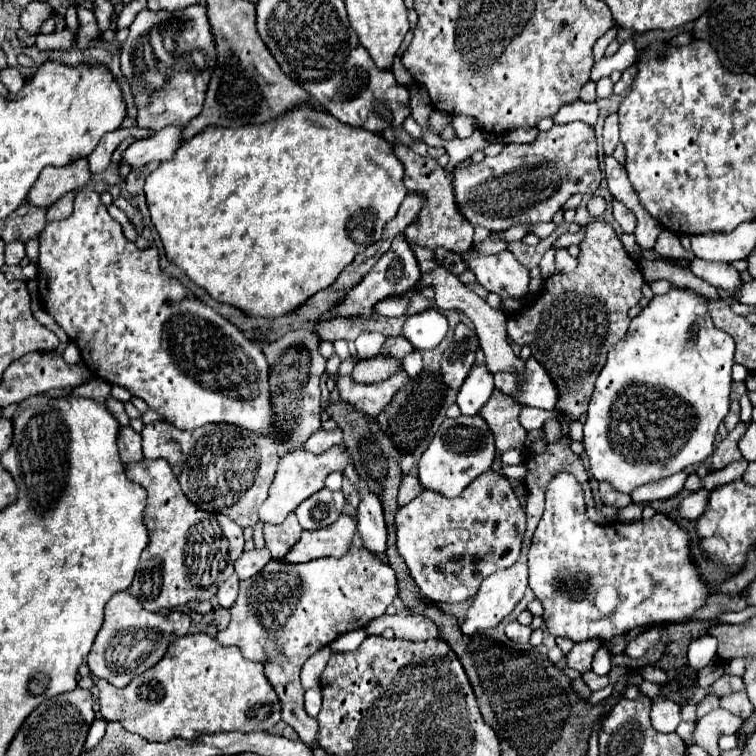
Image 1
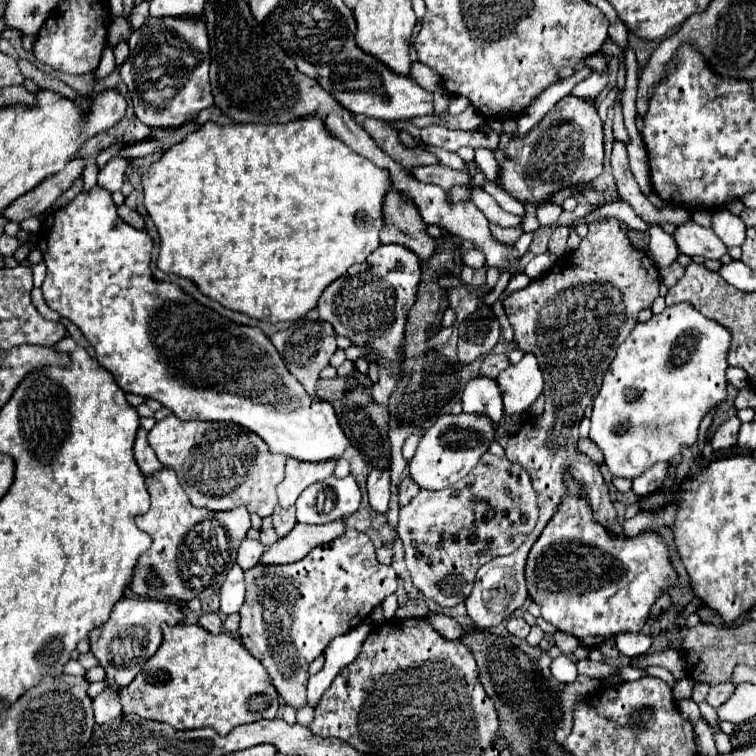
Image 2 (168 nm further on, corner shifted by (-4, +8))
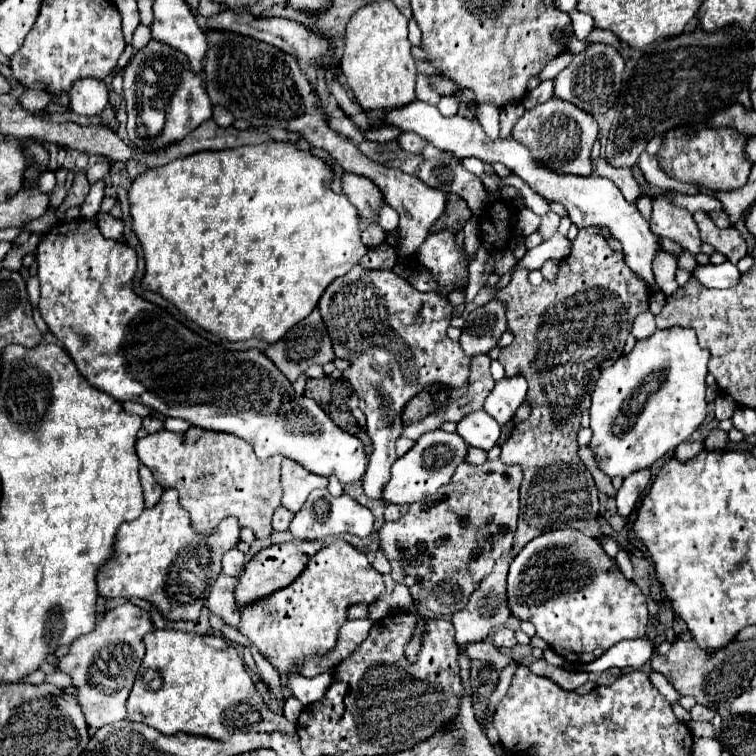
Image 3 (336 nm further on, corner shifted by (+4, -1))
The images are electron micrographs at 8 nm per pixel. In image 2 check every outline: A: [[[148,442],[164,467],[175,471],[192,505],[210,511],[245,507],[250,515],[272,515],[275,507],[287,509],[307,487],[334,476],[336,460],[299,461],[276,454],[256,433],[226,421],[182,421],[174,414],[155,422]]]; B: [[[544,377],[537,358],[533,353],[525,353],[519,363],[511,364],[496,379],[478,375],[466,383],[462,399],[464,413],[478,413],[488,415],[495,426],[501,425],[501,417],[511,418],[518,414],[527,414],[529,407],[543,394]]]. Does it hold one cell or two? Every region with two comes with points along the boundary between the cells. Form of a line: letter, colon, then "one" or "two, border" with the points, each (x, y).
A: two, border (288, 458), (285, 462), (283, 478), (275, 488), (278, 505)
B: two, border (496, 379), (501, 398), (505, 416)

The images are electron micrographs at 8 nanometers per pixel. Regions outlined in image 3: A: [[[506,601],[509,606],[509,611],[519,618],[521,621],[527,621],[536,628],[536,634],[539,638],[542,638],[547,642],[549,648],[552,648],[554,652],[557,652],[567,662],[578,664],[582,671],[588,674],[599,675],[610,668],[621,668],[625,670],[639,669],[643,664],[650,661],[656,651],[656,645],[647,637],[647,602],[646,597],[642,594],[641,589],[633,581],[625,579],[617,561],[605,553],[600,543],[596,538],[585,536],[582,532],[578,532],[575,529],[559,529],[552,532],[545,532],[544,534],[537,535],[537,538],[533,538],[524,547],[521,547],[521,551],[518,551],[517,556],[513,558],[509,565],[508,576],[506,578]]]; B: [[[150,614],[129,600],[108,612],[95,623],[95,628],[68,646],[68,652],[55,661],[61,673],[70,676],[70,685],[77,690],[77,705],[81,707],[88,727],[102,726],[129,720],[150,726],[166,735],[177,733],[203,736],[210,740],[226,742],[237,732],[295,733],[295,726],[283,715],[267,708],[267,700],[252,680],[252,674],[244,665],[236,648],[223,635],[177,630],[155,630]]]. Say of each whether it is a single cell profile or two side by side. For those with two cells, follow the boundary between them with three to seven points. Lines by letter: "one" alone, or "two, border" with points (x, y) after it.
A: two, border (646, 636), (619, 641), (611, 645), (598, 657), (581, 666)
B: two, border (153, 629), (150, 629), (142, 637), (145, 653), (126, 697), (126, 718)

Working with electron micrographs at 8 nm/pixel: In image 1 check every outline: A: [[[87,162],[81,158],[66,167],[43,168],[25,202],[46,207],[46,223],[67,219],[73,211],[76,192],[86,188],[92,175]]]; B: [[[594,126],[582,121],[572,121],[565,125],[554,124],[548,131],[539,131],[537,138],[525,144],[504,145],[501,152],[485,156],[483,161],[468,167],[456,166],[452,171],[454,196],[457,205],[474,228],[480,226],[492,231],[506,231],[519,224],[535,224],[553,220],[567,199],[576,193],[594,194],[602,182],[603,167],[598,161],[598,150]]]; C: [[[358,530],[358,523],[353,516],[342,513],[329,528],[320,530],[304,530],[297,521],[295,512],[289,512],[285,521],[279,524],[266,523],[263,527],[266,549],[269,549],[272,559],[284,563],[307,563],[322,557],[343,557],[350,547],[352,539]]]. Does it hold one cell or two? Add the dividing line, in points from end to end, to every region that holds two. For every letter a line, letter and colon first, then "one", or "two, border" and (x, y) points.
A: two, border (75, 192), (66, 192), (47, 208)
B: one
C: two, border (303, 529), (295, 544), (281, 559)

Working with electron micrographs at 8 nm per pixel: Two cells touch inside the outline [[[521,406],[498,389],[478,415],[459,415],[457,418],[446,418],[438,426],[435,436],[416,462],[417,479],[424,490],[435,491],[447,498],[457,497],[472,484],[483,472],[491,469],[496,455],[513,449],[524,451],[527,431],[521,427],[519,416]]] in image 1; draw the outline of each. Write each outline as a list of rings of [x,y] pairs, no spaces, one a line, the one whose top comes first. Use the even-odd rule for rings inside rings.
[[[495,389],[478,413],[494,435],[497,453],[503,454],[513,449],[525,450],[528,433],[519,422],[521,408],[514,398]]]
[[[480,415],[446,418],[416,462],[417,479],[424,490],[435,491],[447,498],[457,497],[483,472],[491,469],[497,455],[494,435]]]

